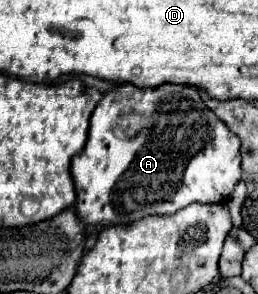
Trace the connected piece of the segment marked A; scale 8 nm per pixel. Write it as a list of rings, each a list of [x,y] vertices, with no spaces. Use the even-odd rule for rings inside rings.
[[[121,84],[121,86],[115,86],[113,90],[109,90],[107,94],[103,94],[101,102],[97,104],[97,108],[93,110],[93,116],[91,116],[91,126],[89,126],[89,136],[87,136],[87,142],[83,146],[83,150],[73,156],[71,160],[71,176],[73,176],[73,182],[75,182],[75,190],[77,190],[77,204],[75,204],[75,210],[79,214],[79,218],[85,222],[85,224],[99,224],[99,222],[119,222],[121,218],[129,218],[129,222],[135,222],[135,220],[141,220],[145,216],[151,216],[151,214],[159,214],[159,216],[169,216],[169,214],[175,214],[177,210],[193,204],[193,202],[201,202],[201,204],[221,204],[229,198],[229,194],[233,192],[235,184],[241,180],[241,152],[239,152],[239,138],[207,108],[207,104],[203,104],[201,96],[199,96],[199,90],[193,88],[193,86],[181,86],[181,84],[163,84],[159,88],[135,88],[131,84]],[[123,110],[137,110],[141,112],[147,120],[151,118],[151,124],[147,132],[141,132],[137,138],[119,138],[115,134],[115,120],[117,116],[123,112]]]

